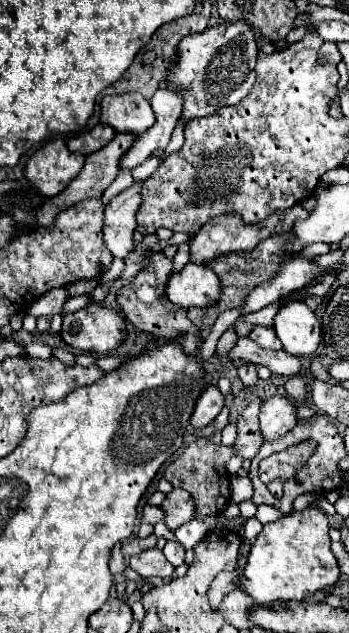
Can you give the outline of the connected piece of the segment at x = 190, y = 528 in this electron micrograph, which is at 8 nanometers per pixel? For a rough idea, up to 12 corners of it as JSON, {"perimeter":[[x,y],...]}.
{"perimeter":[[216,516],[202,522],[190,520],[174,530],[184,550],[194,548],[210,532]]}

